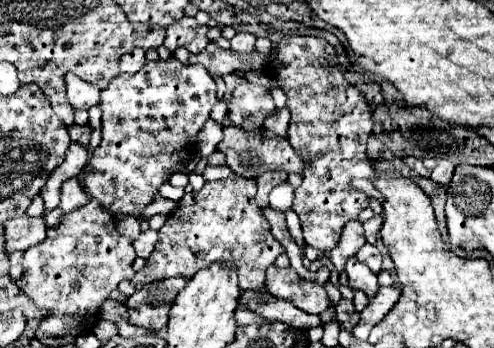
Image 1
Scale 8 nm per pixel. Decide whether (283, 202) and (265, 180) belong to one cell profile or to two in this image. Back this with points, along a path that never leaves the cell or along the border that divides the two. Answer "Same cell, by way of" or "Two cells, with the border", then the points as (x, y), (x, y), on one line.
Two cells, with the border (269, 206), (269, 194), (272, 192), (272, 189), (274, 189), (274, 187), (277, 187), (278, 185), (281, 185), (282, 183), (287, 182)

